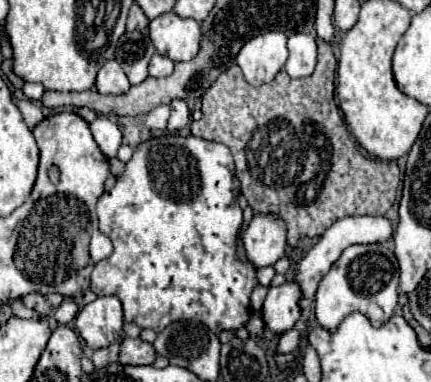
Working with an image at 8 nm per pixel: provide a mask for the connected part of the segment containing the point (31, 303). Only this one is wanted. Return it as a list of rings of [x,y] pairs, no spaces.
[[[32,292],[32,294],[22,296],[22,302],[24,302],[28,308],[32,308],[32,310],[40,310],[42,314],[50,314],[50,310],[52,310],[52,306],[50,306],[50,302],[46,300],[46,296],[42,296],[42,294],[38,294],[38,292]]]

